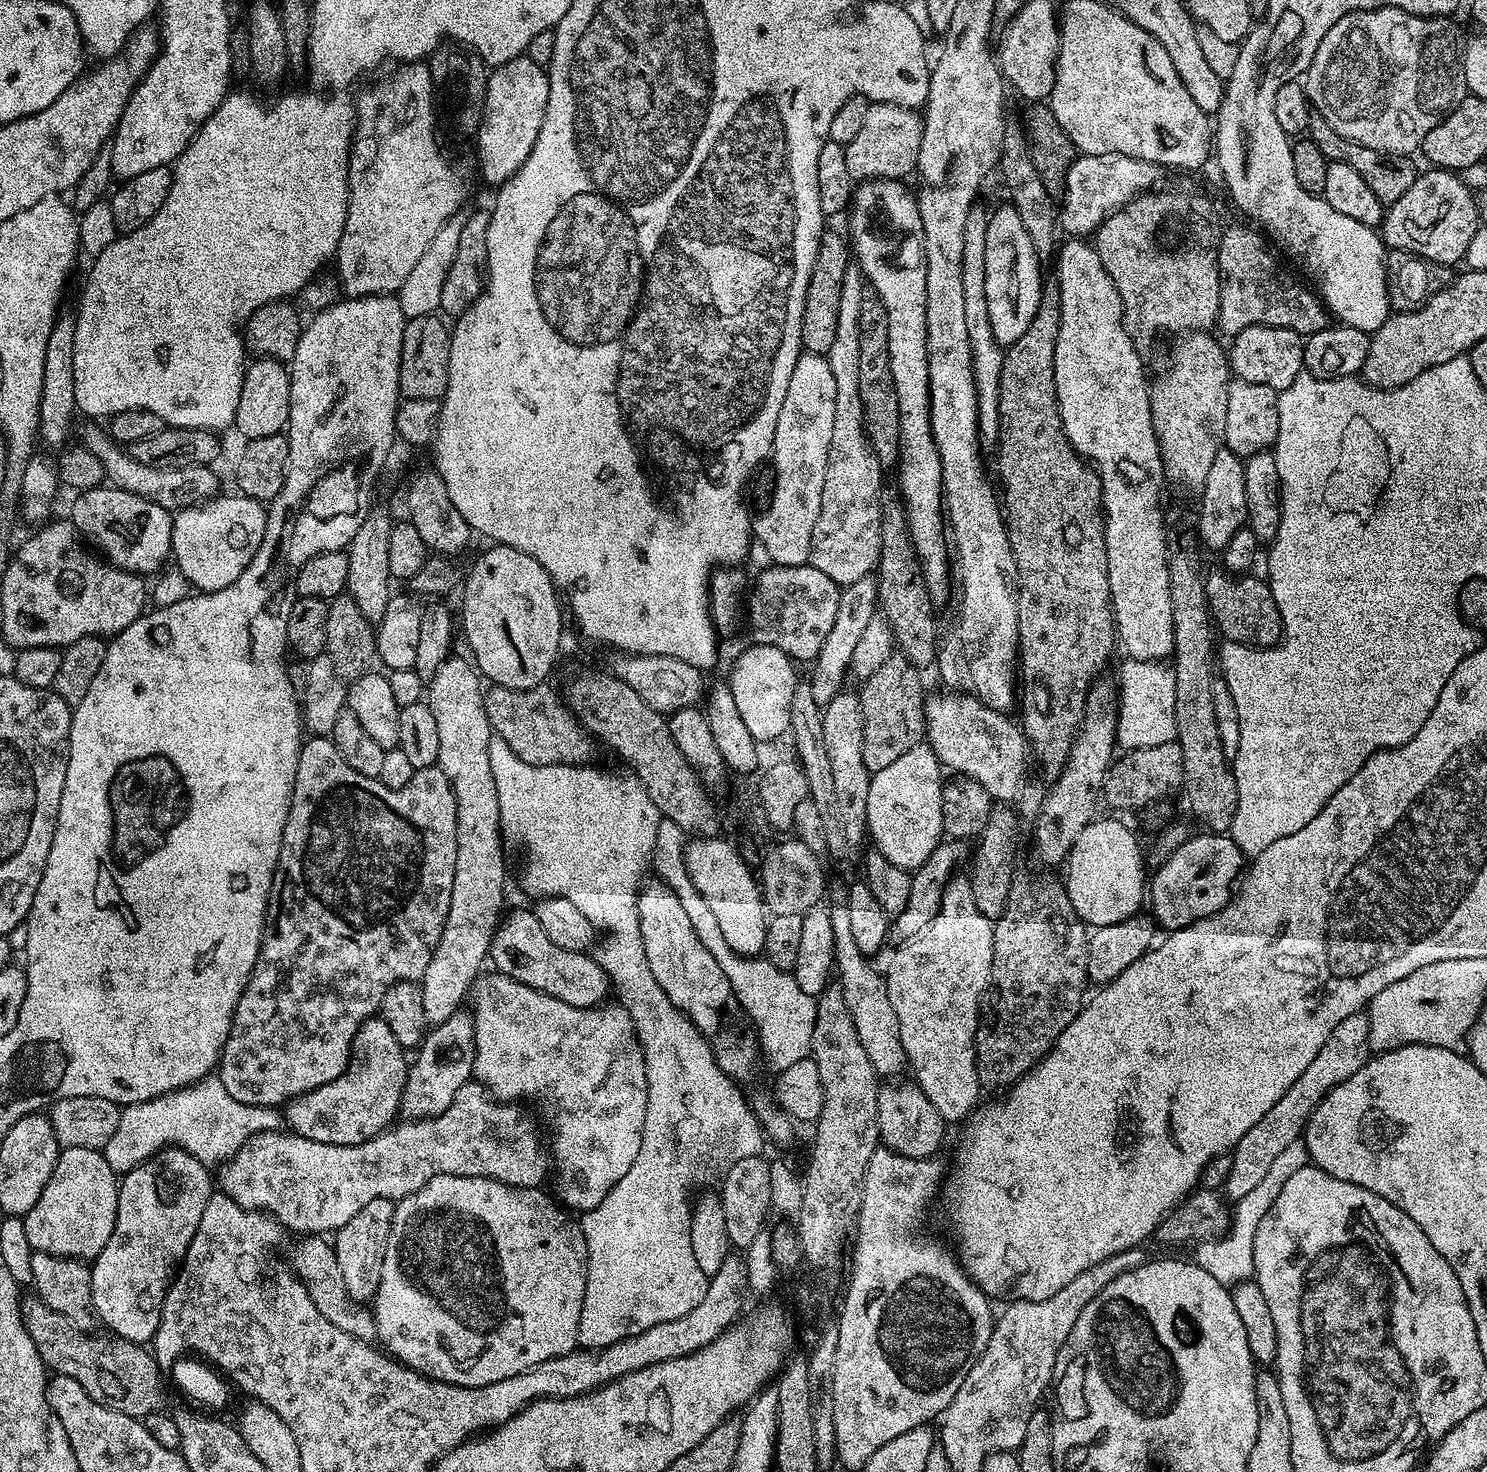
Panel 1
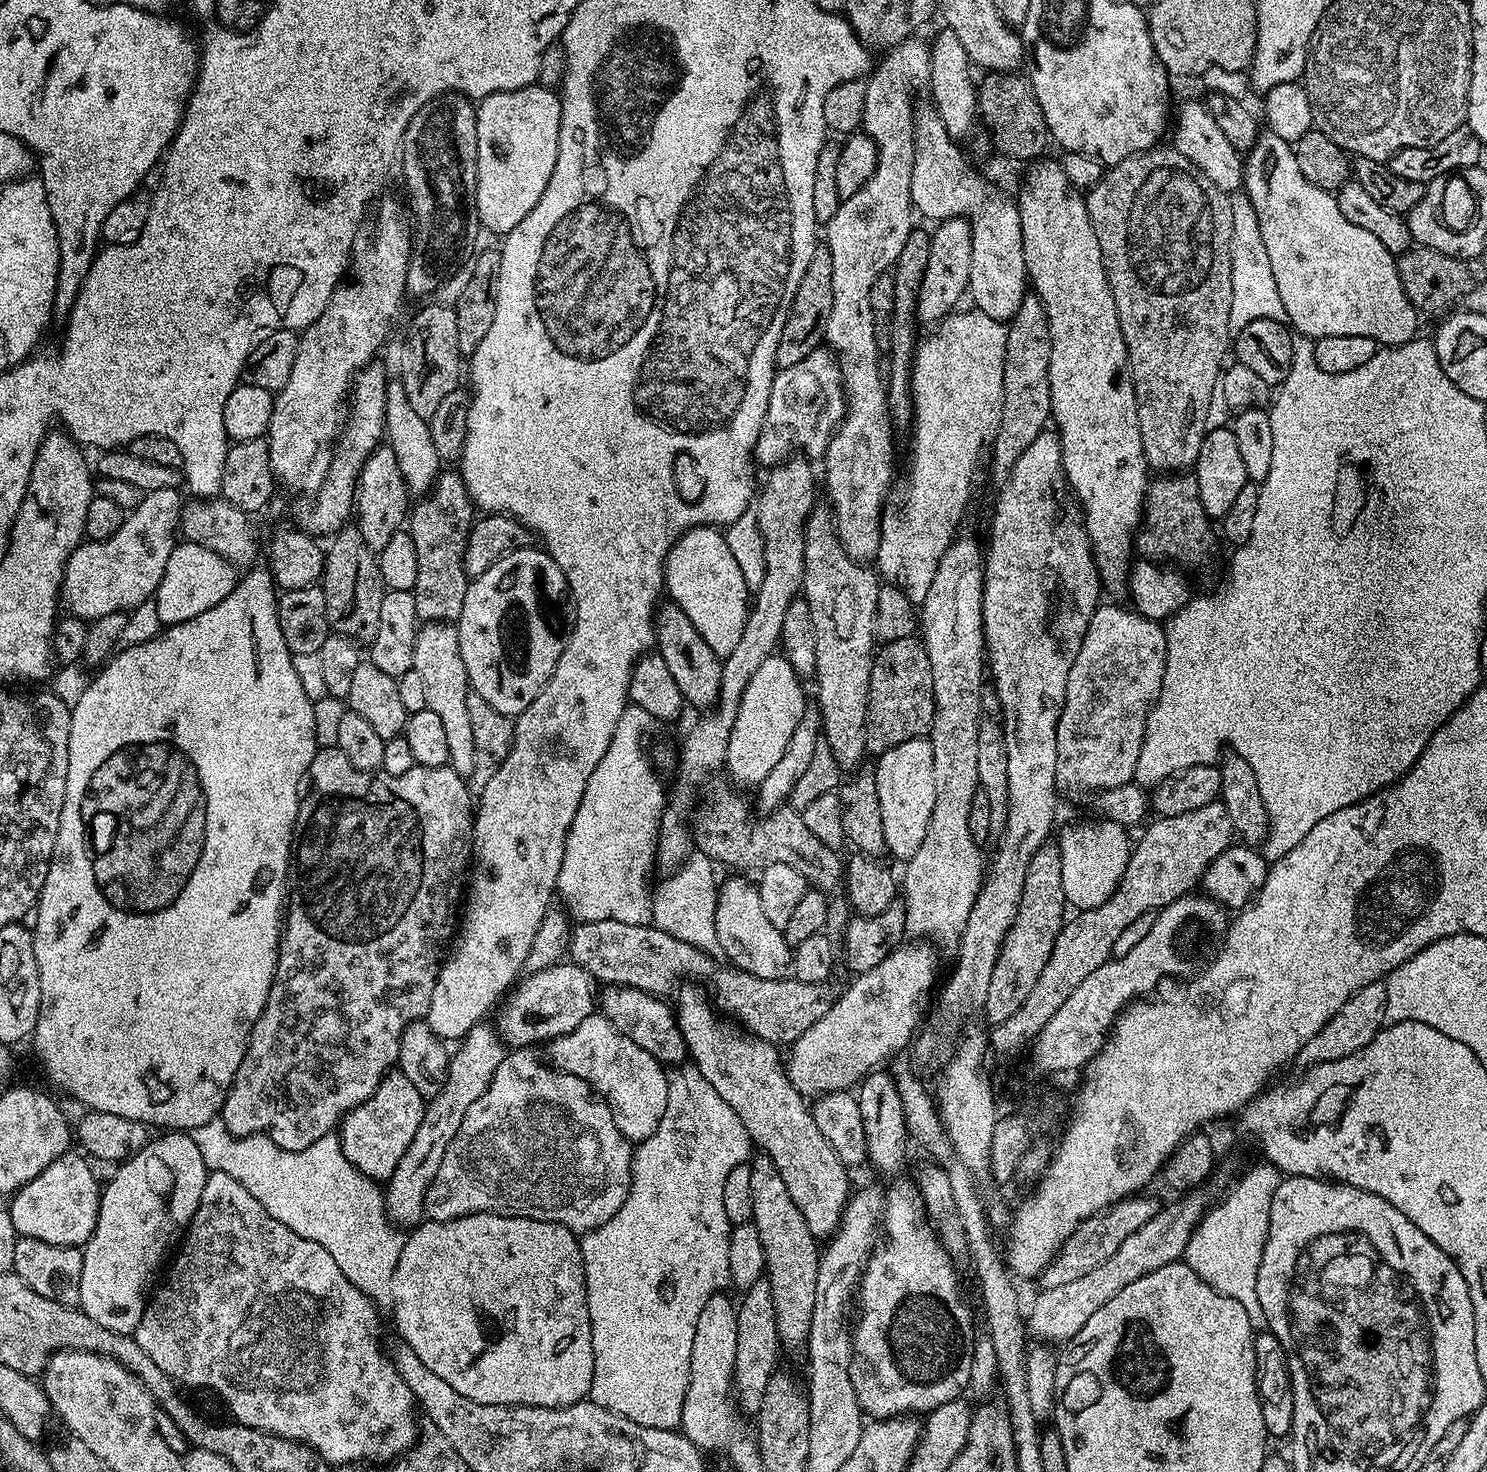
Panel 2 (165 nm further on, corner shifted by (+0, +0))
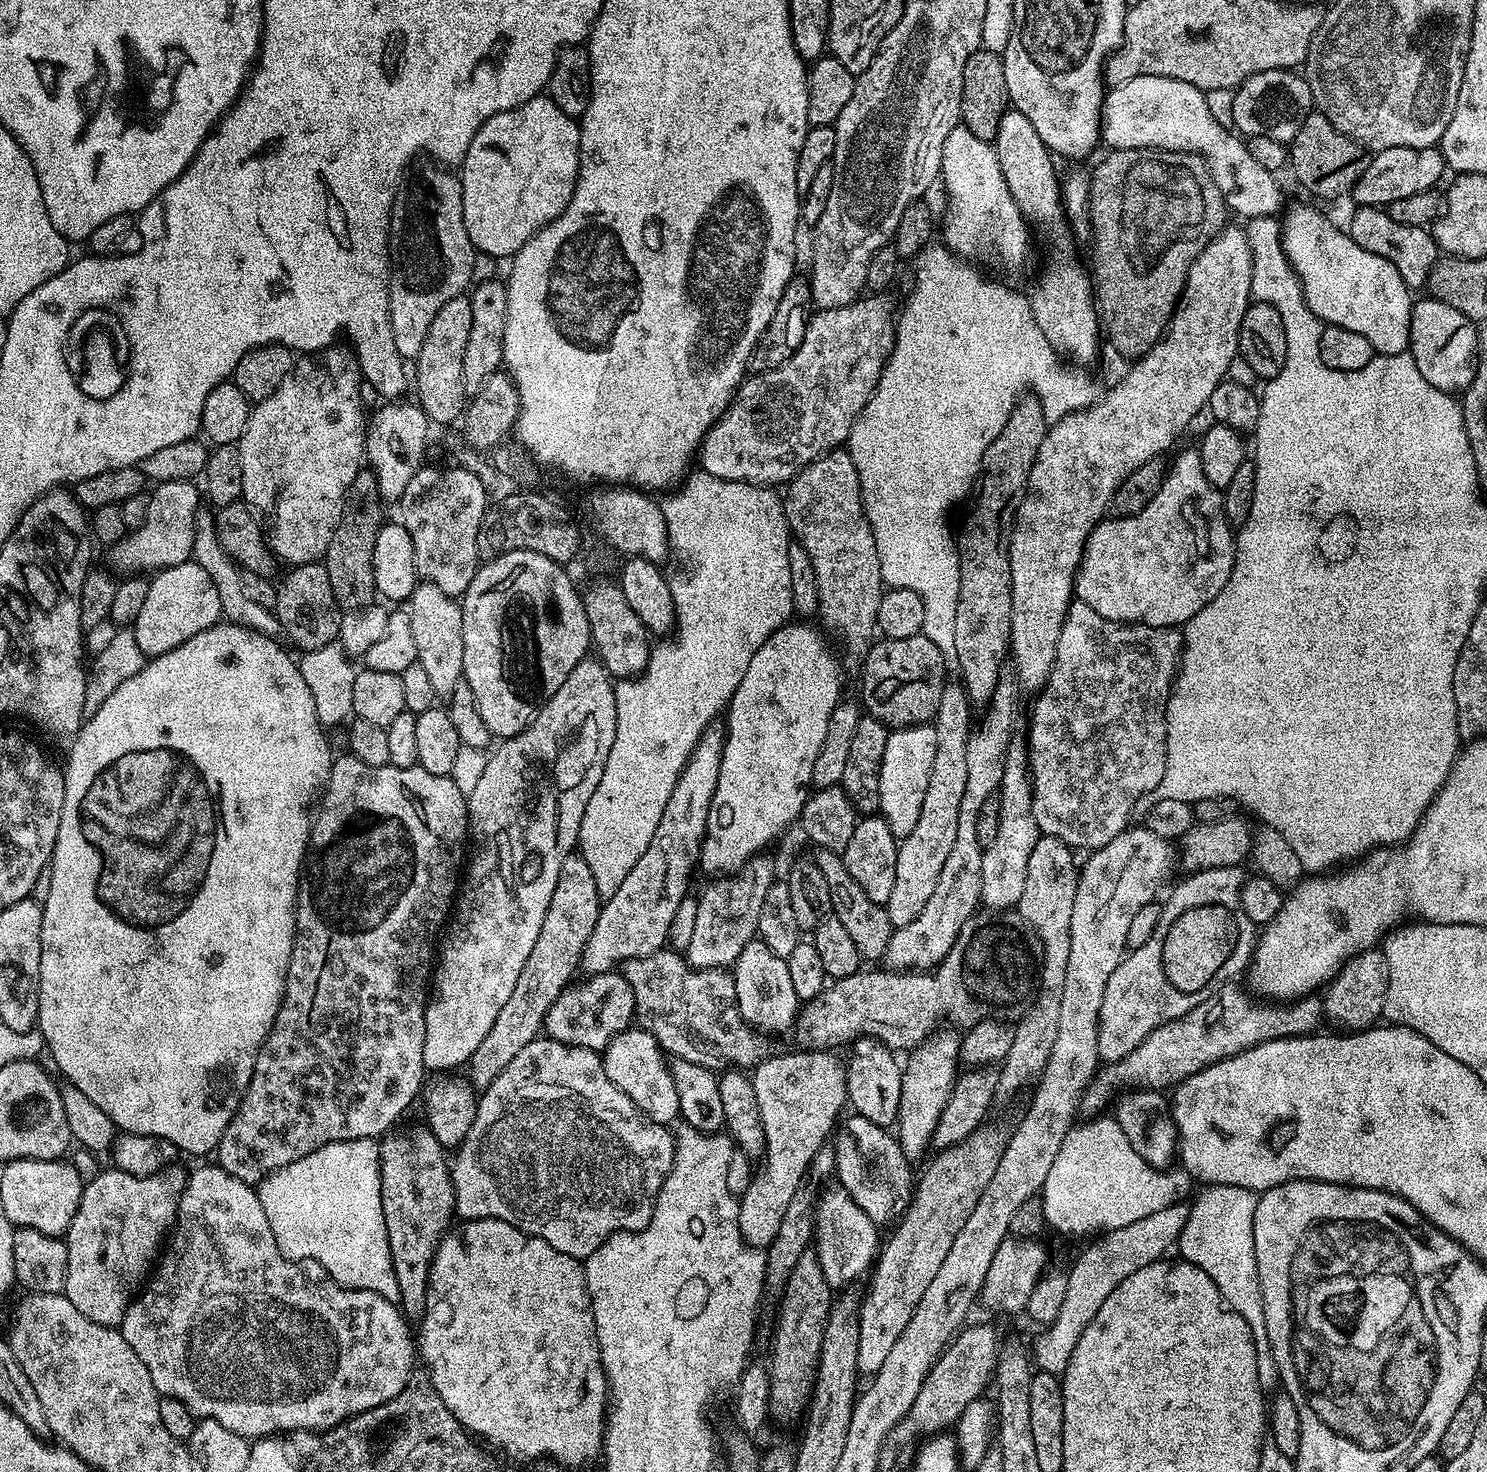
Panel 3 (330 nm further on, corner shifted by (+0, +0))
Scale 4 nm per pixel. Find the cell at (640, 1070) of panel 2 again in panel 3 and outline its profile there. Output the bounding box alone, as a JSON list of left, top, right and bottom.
[602,1026,679,1126]

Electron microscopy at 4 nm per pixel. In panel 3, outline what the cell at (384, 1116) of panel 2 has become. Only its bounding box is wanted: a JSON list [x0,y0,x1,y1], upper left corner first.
[379,1130,456,1322]

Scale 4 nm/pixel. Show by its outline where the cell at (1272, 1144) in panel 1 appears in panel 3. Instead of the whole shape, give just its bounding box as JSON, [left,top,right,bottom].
[1323,947,1390,1030]

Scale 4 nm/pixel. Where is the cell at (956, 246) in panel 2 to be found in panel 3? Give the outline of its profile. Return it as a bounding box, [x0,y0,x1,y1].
[698,294,896,486]

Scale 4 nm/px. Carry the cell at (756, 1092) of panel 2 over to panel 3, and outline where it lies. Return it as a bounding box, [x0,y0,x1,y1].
[814,1187,878,1290]

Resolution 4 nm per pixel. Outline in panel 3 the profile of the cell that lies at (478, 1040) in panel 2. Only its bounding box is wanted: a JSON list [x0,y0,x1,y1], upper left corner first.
[466,854,601,1088]

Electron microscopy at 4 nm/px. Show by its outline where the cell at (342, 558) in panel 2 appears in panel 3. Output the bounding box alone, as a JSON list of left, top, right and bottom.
[322,470,383,609]

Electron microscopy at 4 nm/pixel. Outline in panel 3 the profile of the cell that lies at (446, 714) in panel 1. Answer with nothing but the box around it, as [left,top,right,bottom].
[406,582,464,698]

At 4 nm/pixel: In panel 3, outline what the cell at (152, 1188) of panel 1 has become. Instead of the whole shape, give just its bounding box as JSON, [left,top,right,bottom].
[63,1167,185,1328]

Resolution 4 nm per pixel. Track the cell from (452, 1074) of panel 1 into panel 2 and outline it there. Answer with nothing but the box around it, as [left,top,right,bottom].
[499,962,598,1048]

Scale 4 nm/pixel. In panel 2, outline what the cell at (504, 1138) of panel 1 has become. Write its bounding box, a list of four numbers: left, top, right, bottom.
[424,1047,633,1234]

